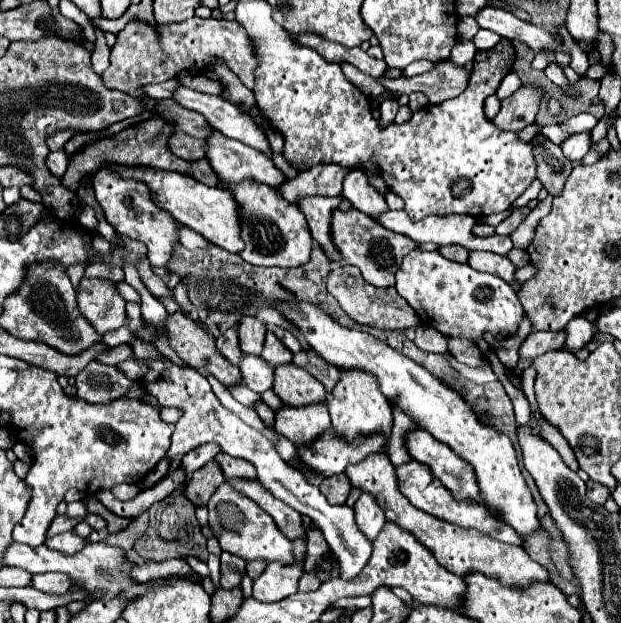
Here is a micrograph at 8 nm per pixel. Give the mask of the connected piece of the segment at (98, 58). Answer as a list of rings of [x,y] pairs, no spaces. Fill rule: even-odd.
[[[96,29],[96,51],[92,53],[92,69],[96,75],[102,75],[104,69],[108,67],[110,59],[110,47],[104,41],[104,35],[100,29]]]

